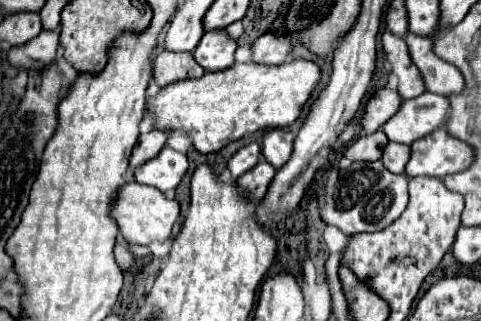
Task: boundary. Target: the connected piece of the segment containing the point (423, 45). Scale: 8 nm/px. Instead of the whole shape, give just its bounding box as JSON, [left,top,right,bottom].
[405,31,465,95]

